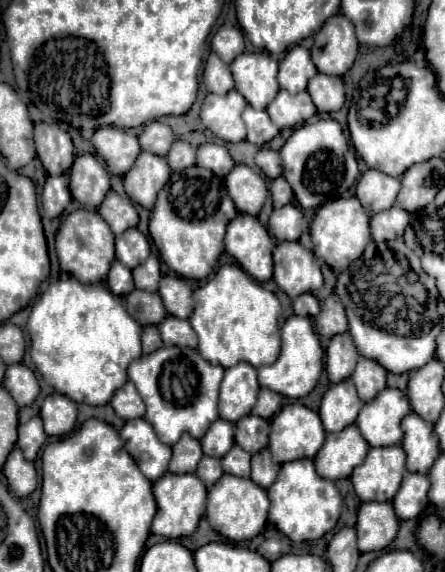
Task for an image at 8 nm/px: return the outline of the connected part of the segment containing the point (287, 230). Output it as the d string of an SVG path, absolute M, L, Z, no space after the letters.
M294 204L274 208L268 220L268 232L276 236L276 240L298 240L302 234L302 210Z

